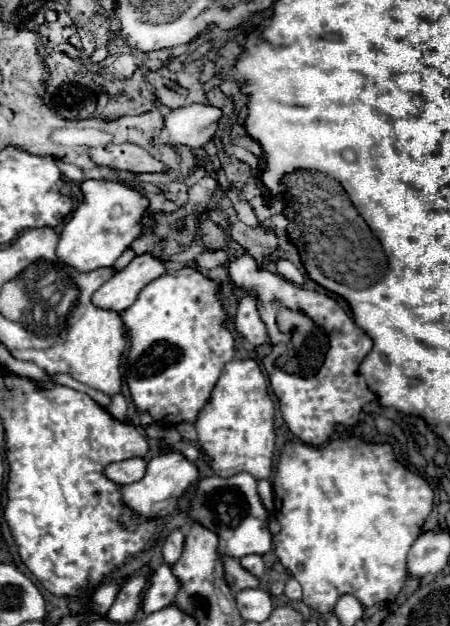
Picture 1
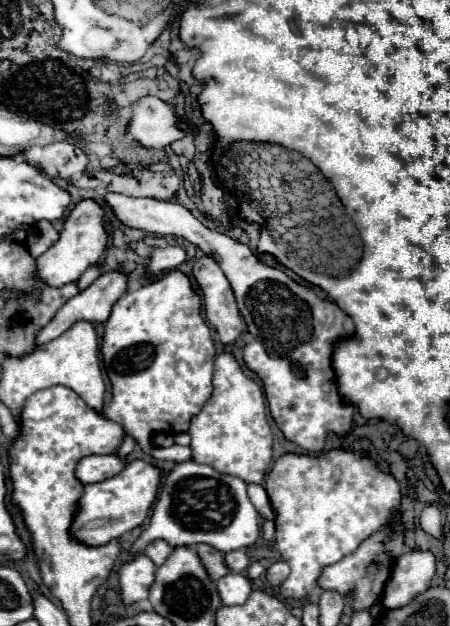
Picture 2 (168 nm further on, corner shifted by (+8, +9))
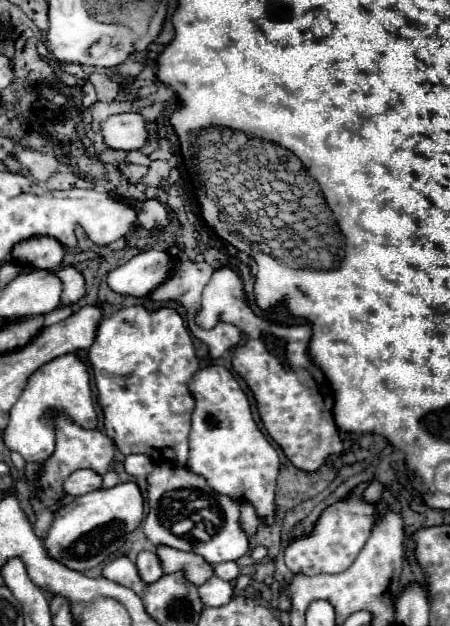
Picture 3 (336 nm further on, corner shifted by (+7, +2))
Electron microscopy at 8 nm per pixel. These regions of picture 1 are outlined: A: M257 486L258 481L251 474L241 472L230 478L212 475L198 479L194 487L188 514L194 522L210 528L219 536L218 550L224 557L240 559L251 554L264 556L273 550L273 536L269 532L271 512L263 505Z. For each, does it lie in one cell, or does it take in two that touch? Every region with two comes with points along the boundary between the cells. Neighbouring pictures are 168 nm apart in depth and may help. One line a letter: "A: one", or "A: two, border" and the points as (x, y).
A: one

